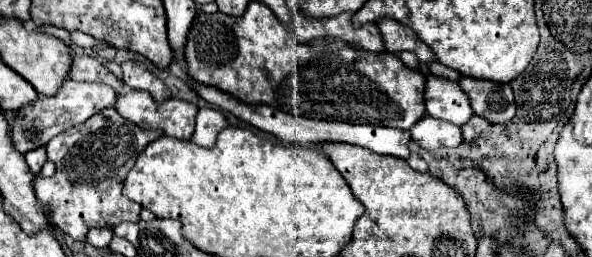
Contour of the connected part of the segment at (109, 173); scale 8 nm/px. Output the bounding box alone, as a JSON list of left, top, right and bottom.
[33,107,161,241]

